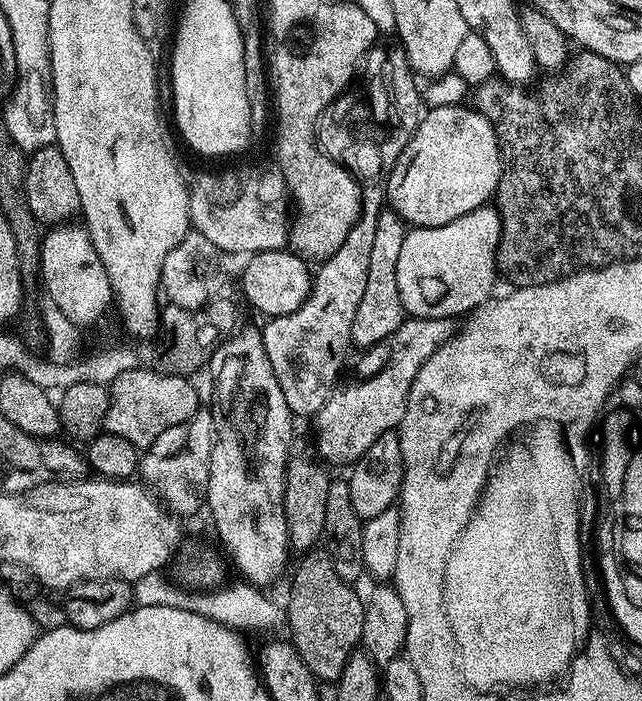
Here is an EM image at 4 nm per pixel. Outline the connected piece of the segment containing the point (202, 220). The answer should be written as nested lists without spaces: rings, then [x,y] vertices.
[[[269,162],[261,168],[194,173],[188,184],[188,219],[222,254],[284,248],[290,231],[290,197],[280,165]]]

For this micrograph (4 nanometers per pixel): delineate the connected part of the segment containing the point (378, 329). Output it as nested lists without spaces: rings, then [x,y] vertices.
[[[381,211],[370,249],[366,294],[362,294],[362,302],[358,302],[358,314],[354,314],[354,326],[350,326],[352,342],[357,349],[371,348],[373,344],[382,342],[382,338],[394,334],[394,330],[398,330],[398,326],[406,319],[402,298],[398,294],[398,254],[402,250],[405,231],[404,219],[397,212]]]

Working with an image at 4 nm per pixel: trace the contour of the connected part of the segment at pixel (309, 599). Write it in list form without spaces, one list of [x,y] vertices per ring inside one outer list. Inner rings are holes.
[[[309,550],[299,559],[296,577],[288,588],[286,632],[317,681],[335,682],[342,670],[346,670],[346,662],[362,641],[365,601],[361,593],[359,596],[355,592],[357,589],[353,585],[338,578],[338,570],[334,570],[334,562],[327,551]]]

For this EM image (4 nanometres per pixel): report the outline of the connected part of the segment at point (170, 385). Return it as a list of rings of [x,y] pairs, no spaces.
[[[139,366],[118,374],[107,385],[108,409],[103,431],[118,434],[118,438],[126,438],[126,442],[135,448],[148,449],[154,438],[162,434],[162,430],[170,430],[170,426],[186,422],[186,418],[190,418],[201,407],[200,396],[192,382],[187,376],[167,376],[153,372],[148,366]]]

